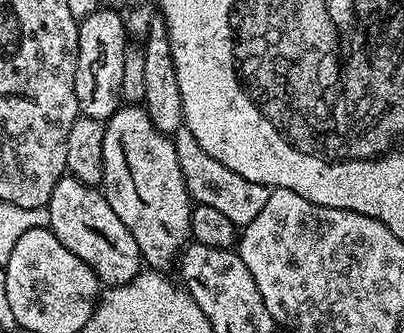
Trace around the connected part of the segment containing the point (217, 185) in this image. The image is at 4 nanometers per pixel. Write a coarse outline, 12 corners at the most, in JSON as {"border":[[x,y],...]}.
{"border":[[183,127],[174,135],[182,179],[196,205],[222,211],[235,227],[266,207],[259,185]]}

